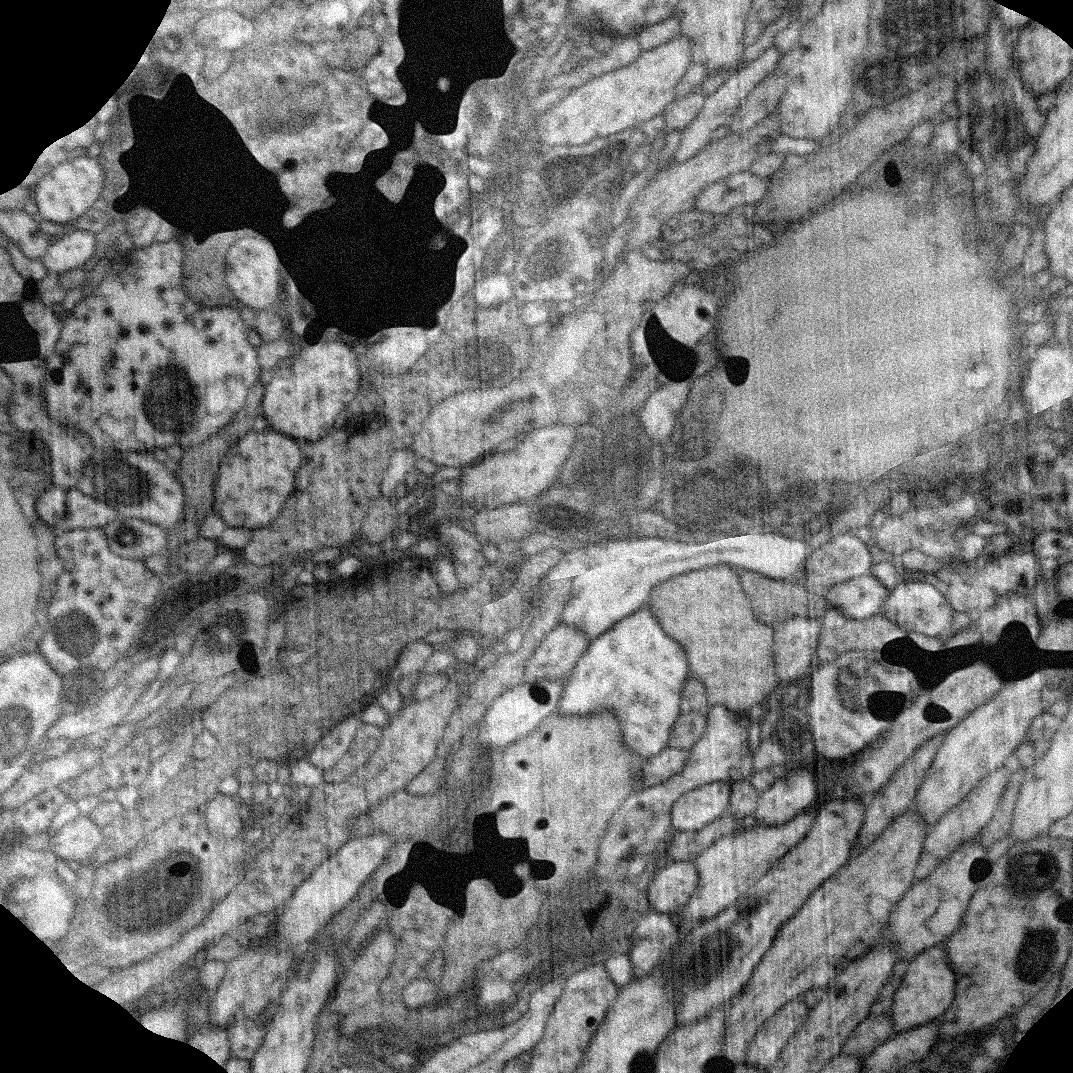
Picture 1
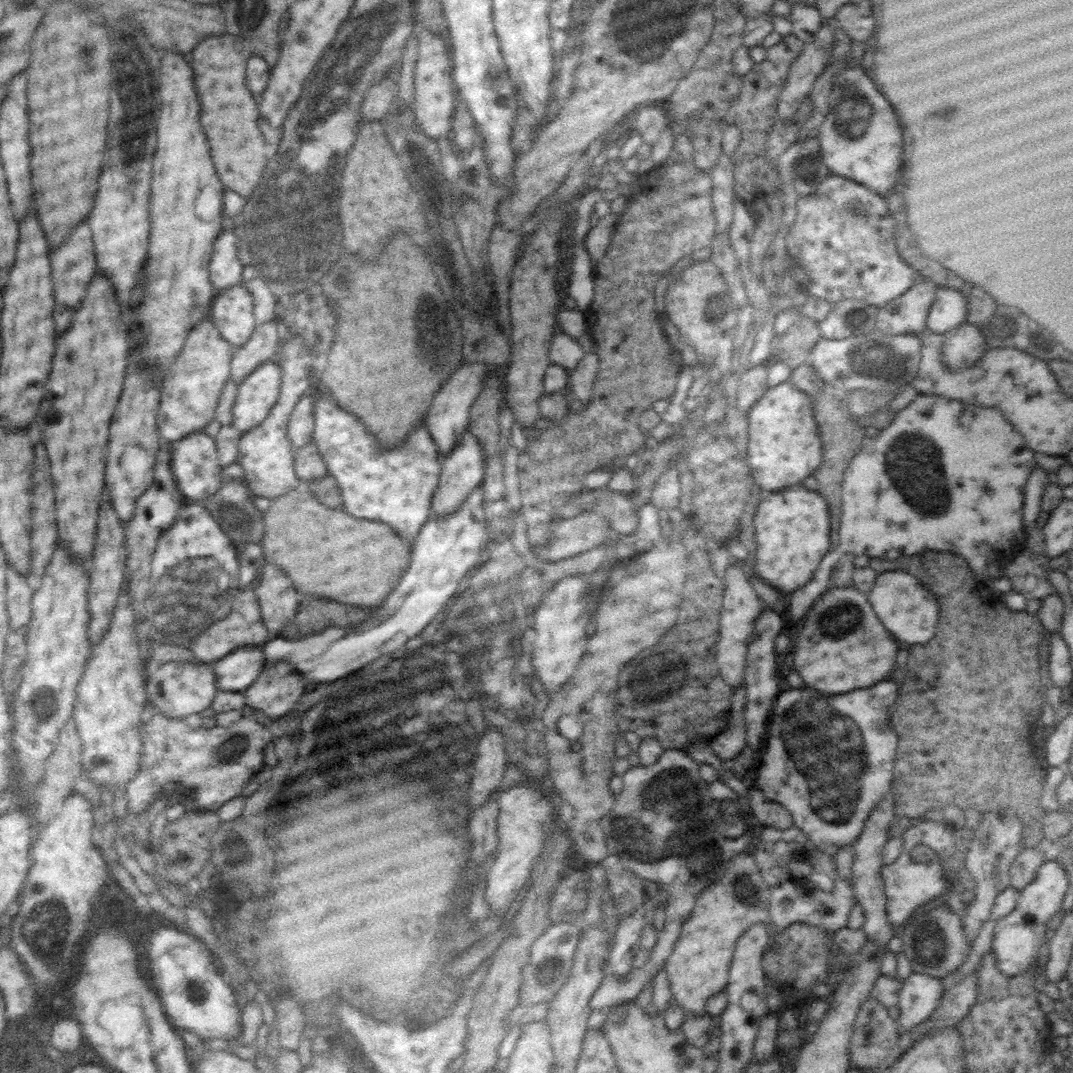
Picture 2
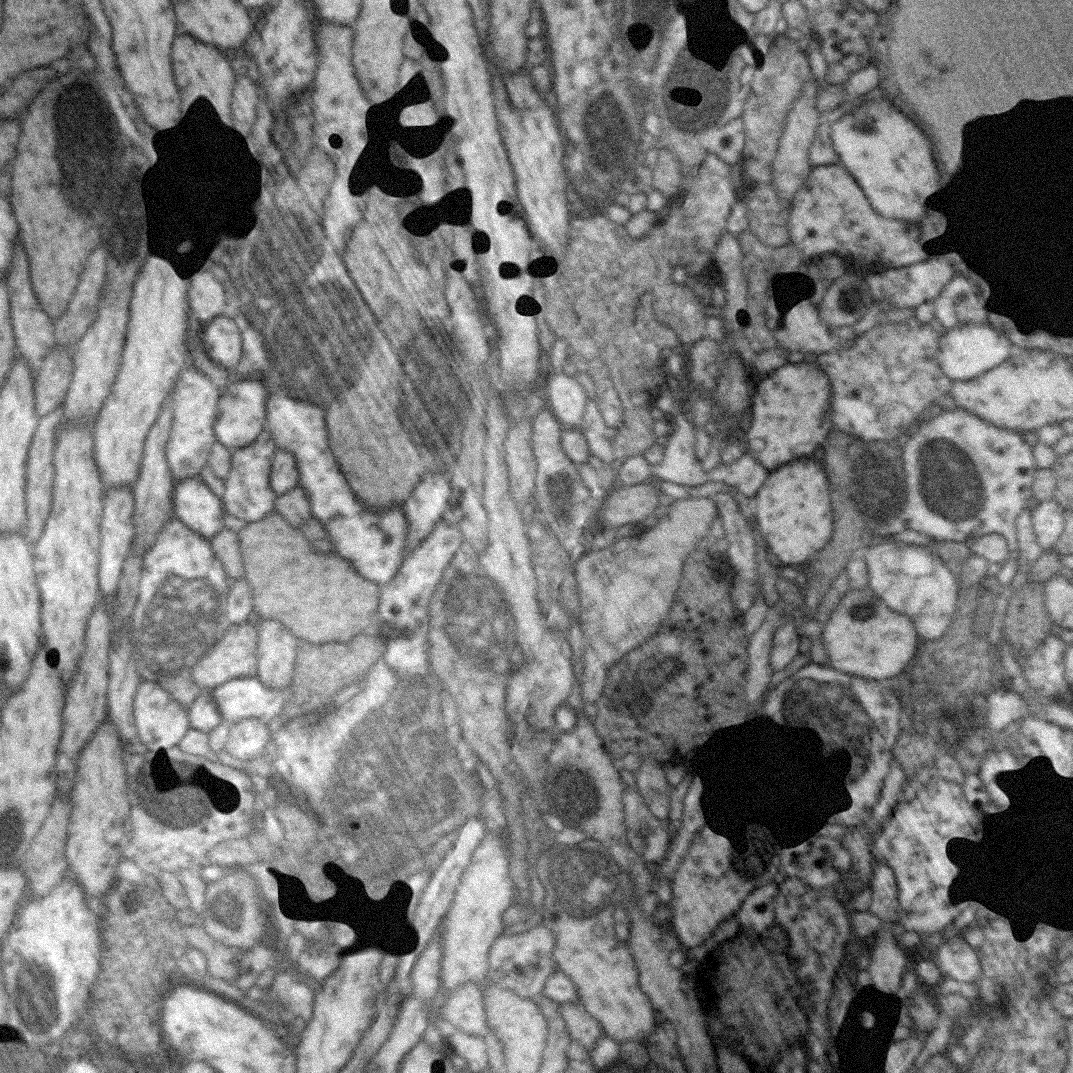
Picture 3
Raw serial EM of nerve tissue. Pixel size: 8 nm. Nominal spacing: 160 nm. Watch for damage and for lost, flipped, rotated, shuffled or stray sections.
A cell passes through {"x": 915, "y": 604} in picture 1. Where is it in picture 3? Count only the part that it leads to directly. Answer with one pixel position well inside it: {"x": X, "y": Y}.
{"x": 161, "y": 722}

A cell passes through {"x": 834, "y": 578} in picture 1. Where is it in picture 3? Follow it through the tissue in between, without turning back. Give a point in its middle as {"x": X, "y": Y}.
{"x": 247, "y": 741}

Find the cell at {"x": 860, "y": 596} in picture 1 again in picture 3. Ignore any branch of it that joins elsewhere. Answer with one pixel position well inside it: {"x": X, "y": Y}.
{"x": 204, "y": 715}

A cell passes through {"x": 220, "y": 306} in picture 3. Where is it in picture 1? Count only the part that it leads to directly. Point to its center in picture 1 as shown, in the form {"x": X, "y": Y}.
{"x": 655, "y": 934}

